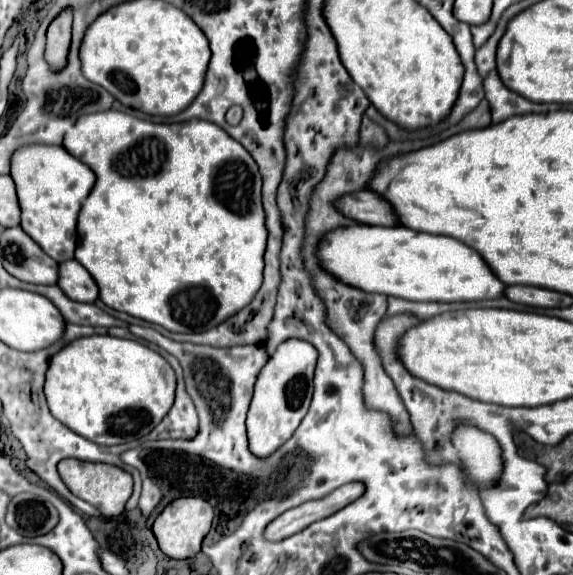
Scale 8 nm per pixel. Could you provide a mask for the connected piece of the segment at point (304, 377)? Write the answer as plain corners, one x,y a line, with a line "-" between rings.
289,338
277,346
267,364
261,368
255,394
251,400
251,408
247,414
247,436
249,450
255,456
269,456
275,452
285,440
291,438
299,422
309,410
309,402
313,396
313,370
317,366
317,350
313,344
301,338

